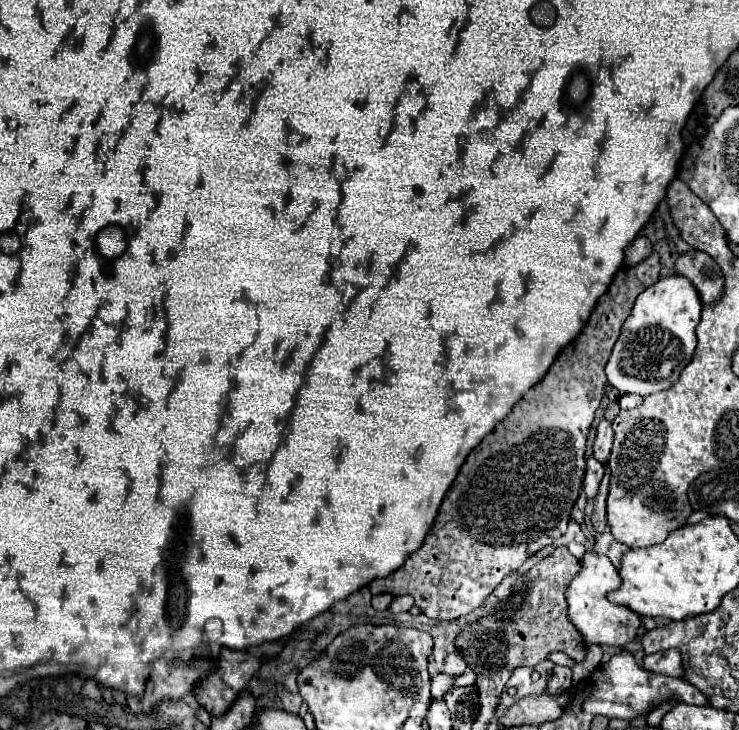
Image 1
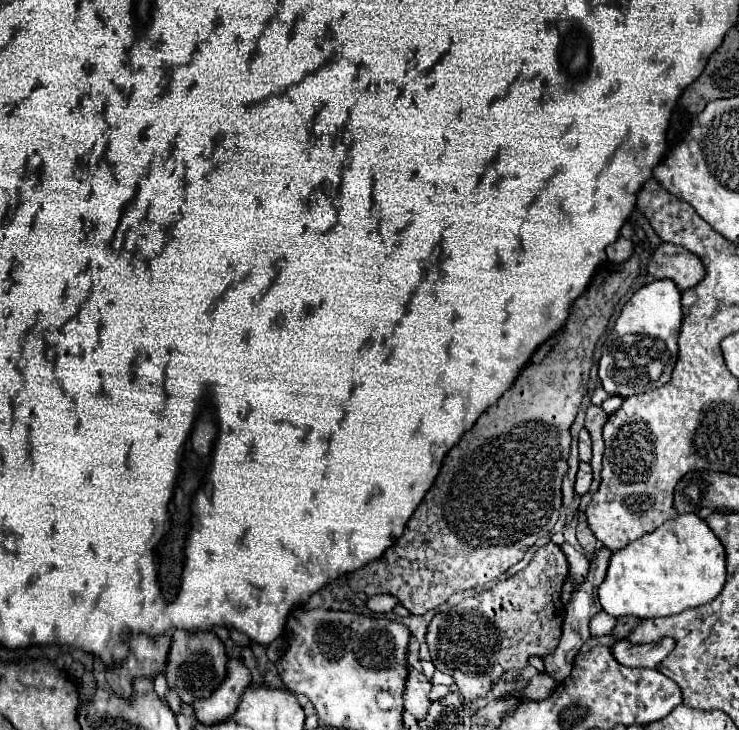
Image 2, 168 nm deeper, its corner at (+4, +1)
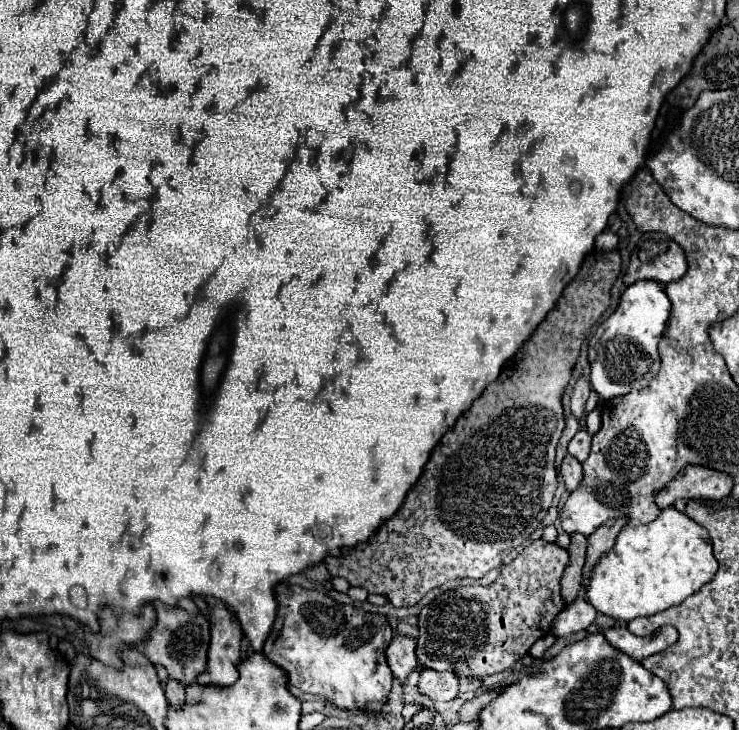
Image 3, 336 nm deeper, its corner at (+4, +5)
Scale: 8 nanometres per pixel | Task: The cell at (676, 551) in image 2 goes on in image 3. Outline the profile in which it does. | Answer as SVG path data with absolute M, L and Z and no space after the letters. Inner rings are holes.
M666 507L658 519L648 525L626 525L616 537L614 547L604 553L596 567L590 571L590 583L586 589L586 601L602 615L608 615L620 623L628 623L636 617L648 617L668 607L680 605L686 597L696 593L718 571L718 561L712 555L712 541L702 525L696 525L690 517L674 507Z

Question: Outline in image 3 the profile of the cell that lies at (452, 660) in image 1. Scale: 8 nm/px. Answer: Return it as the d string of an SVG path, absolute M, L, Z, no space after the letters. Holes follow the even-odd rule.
M424 669L420 671L420 681L418 681L418 691L426 697L430 697L432 701L450 701L458 695L458 687L460 681L456 677L456 673L452 671L432 671L432 669Z

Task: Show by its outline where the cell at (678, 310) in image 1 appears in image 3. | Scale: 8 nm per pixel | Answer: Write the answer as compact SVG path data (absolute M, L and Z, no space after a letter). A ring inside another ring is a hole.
M638 281L620 297L616 311L598 325L588 345L590 383L604 399L626 395L632 389L644 389L660 369L658 341L670 315L670 301L656 281Z

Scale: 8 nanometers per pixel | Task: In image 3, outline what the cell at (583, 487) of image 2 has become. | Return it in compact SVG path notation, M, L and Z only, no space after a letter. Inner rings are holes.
M566 455L558 473L560 473L566 489L570 491L570 489L576 489L580 479L582 479L582 465L572 455Z

